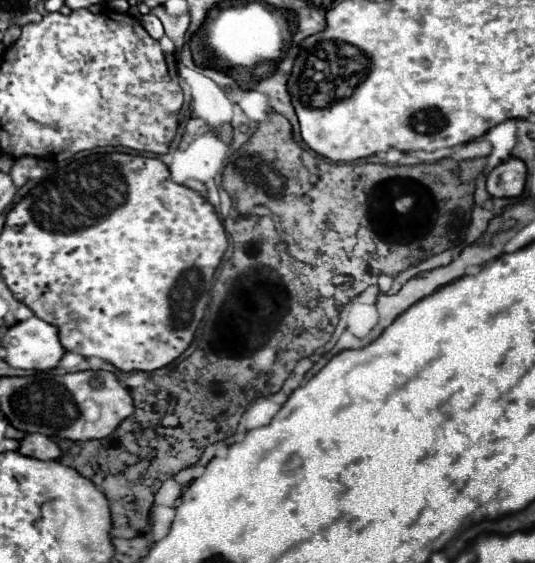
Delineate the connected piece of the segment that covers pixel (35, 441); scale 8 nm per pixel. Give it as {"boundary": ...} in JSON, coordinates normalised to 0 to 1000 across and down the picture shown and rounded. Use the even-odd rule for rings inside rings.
{"boundary":[[[47,771],[36,792],[36,803],[43,810],[58,810],[69,817],[107,817],[114,810],[110,792],[80,771]]]}

